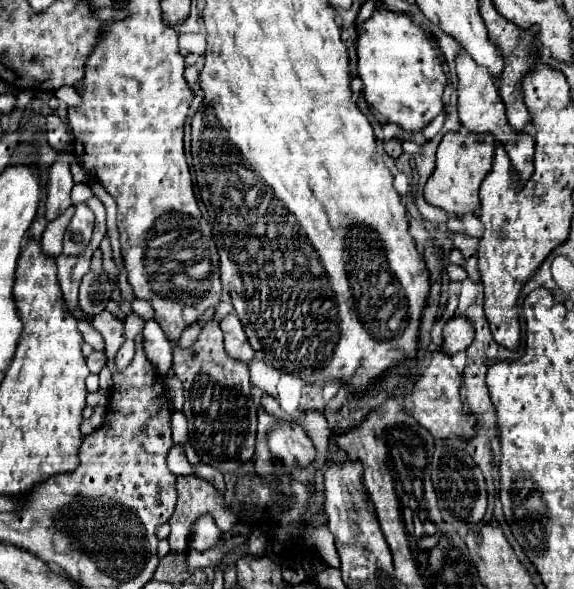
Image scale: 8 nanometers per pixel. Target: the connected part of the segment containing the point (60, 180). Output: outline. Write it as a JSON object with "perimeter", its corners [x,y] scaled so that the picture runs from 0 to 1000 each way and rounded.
{"perimeter":[[[106,258],[103,272],[85,285],[85,306],[82,306],[82,346],[78,346],[78,370],[82,377],[106,367],[127,343],[120,336],[127,319],[127,299],[120,292],[120,272],[127,261]]]}

